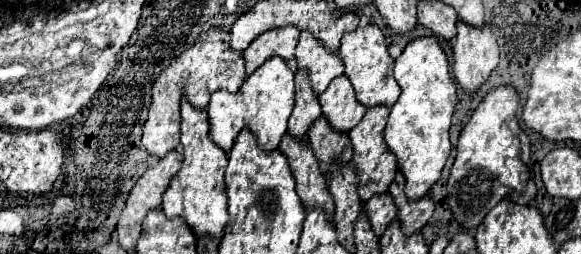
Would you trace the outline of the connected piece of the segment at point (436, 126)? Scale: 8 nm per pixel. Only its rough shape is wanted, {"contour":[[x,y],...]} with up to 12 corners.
{"contour":[[436,36],[396,58],[384,140],[406,196],[440,178],[458,94]]}

